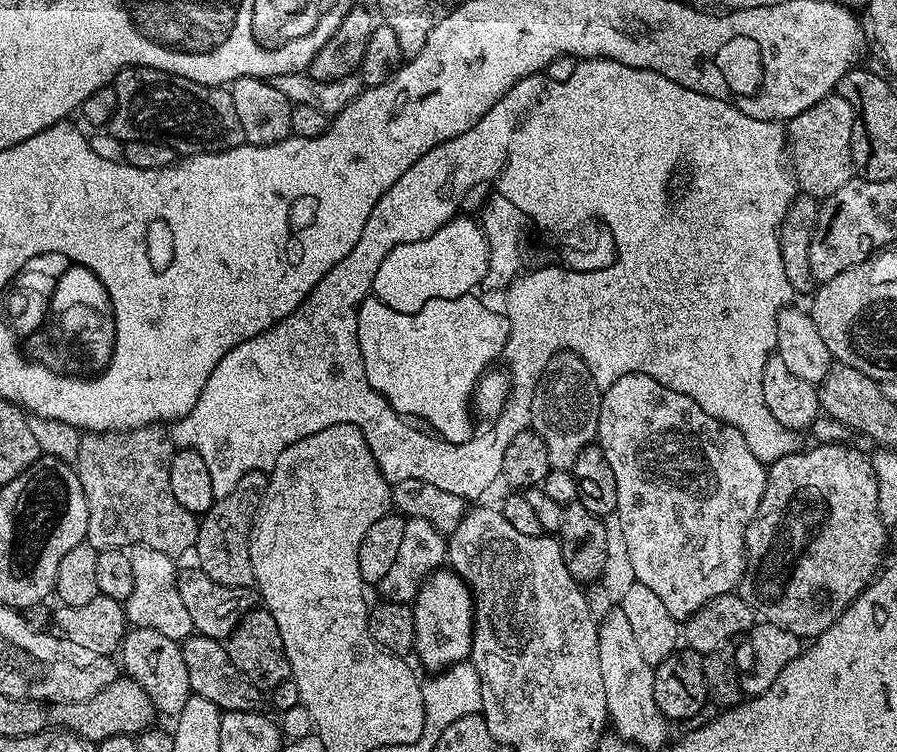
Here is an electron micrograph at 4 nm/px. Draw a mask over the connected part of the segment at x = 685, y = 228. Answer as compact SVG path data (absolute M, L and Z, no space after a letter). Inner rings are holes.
M584 58L584 59L581 59L581 60L580 60L580 61L579 61L579 63L577 63L577 65L576 65L576 69L575 69L575 70L574 70L574 74L570 74L570 78L569 78L569 79L568 79L568 81L567 81L567 82L554 82L554 81L553 81L553 80L549 80L549 79L548 79L548 77L547 77L547 75L544 75L544 74L533 74L533 75L531 75L531 76L527 76L527 77L526 77L526 79L525 79L525 80L520 80L520 81L518 81L518 83L516 83L516 84L515 84L515 86L514 86L514 87L513 87L513 88L511 88L511 89L510 89L510 91L508 91L508 93L507 93L507 94L506 94L506 95L504 95L504 96L503 96L503 98L502 98L502 99L501 99L501 100L499 100L499 101L498 101L498 103L497 103L497 104L496 104L496 105L494 105L494 107L492 107L492 109L490 109L490 110L489 110L489 112L487 112L487 114L485 114L485 115L484 115L484 116L483 116L483 118L482 118L482 119L480 119L480 121L478 121L478 122L477 122L477 124L476 124L476 125L474 125L474 126L473 126L473 128L471 128L471 129L470 129L470 130L466 130L466 134L458 134L458 138L450 138L450 139L449 139L449 140L447 140L447 141L446 141L446 142L442 142L442 143L441 143L441 144L439 144L439 145L438 145L438 146L434 146L434 147L433 147L433 148L431 148L431 149L430 149L430 150L429 150L429 152L427 152L427 154L425 154L425 155L424 155L424 159L422 159L422 160L419 160L419 161L418 161L418 162L414 162L414 166L410 166L410 170L406 170L406 174L402 174L402 178L398 178L398 182L394 182L394 186L390 186L390 190L386 190L386 194L382 194L382 198L381 198L381 199L380 199L380 201L379 201L379 202L378 202L378 206L374 206L374 211L372 211L372 212L371 212L371 214L370 214L370 218L366 218L366 227L365 227L365 228L364 228L364 229L363 229L363 230L362 230L362 238L358 238L358 242L357 242L357 243L356 243L356 245L355 245L355 246L354 246L354 250L350 250L350 254L346 254L346 258L342 258L342 262L338 262L338 263L337 263L337 264L335 264L335 266L334 266L334 267L332 267L332 269L331 269L331 270L329 270L329 271L328 271L328 272L327 272L327 274L325 274L325 275L324 275L324 277L323 277L323 278L321 278L321 279L320 279L320 281L319 281L319 282L317 282L317 283L316 283L316 285L315 285L315 286L314 286L314 290L313 290L313 291L312 291L312 292L311 292L311 293L310 293L310 294L309 294L309 296L307 296L307 298L305 298L305 300L304 300L304 301L302 301L302 302L301 302L301 304L299 304L299 305L298 305L298 307L297 307L297 308L295 308L295 309L294 309L294 311L293 311L293 312L291 312L291 313L290 313L290 315L288 315L288 317L287 317L287 318L285 318L285 319L284 319L284 320L283 320L283 321L282 321L282 322L278 322L278 323L277 323L277 324L276 324L276 325L275 325L275 326L274 326L274 327L272 327L272 328L271 328L271 329L270 329L270 330L266 330L266 331L265 331L265 332L263 332L263 333L262 333L262 334L258 334L258 335L257 335L257 336L255 336L255 337L254 337L254 338L250 338L250 339L249 339L249 340L247 340L247 341L246 341L246 342L242 342L242 343L241 343L241 344L239 344L239 345L238 345L238 346L234 346L234 350L230 350L230 354L226 354L226 355L225 355L225 356L224 356L224 357L223 357L223 358L222 358L222 362L218 362L218 366L214 366L214 374L210 374L210 378L206 378L206 386L205 386L205 387L204 387L204 389L203 389L203 390L202 390L202 394L201 394L201 395L200 395L200 397L199 397L199 398L198 398L198 402L197 402L197 403L196 403L196 405L195 405L195 406L194 406L194 410L190 410L190 414L186 414L186 415L185 415L185 416L184 416L184 417L183 417L183 418L182 418L182 419L180 419L180 420L177 420L177 421L175 421L175 423L173 423L173 424L172 424L172 425L171 425L171 428L170 428L170 435L171 435L171 437L172 437L172 443L173 443L173 445L175 445L175 447L176 447L176 448L177 448L177 449L182 449L182 448L192 448L192 449L193 449L193 450L195 450L195 451L196 451L196 452L197 452L197 453L198 453L198 455L201 455L201 456L202 456L202 458L203 458L203 460L204 460L204 461L205 461L205 462L206 462L206 466L207 466L207 468L209 468L209 470L210 470L210 482L214 482L214 494L215 494L215 495L216 495L216 497L218 497L218 498L219 498L219 497L222 497L222 496L225 496L225 495L226 495L226 494L230 494L230 490L234 490L234 486L238 486L238 482L239 482L239 481L240 481L240 479L241 479L241 478L242 478L242 474L250 474L250 473L251 473L251 472L268 472L268 471L269 471L269 470L270 470L270 469L272 469L272 467L274 467L274 466L275 466L275 464L276 464L276 463L277 463L277 462L278 462L278 458L279 458L279 457L280 457L280 455L281 455L281 454L282 454L282 450L286 450L286 449L287 449L287 448L289 448L289 446L290 446L290 445L292 445L292 444L293 444L293 443L294 443L294 442L298 442L298 441L299 441L299 440L301 440L301 439L302 439L302 438L306 438L306 437L307 437L307 436L309 436L309 435L310 435L310 434L314 434L314 433L315 433L315 432L317 432L317 431L318 431L318 430L326 430L326 426L334 426L334 425L335 425L335 424L352 424L352 425L354 425L354 427L355 427L355 428L357 428L357 429L358 429L358 430L362 430L362 434L363 434L363 435L364 435L364 437L365 437L365 438L366 438L366 442L367 442L367 443L368 443L368 445L369 445L369 446L370 446L370 450L371 450L371 451L372 451L372 452L373 452L373 453L374 453L374 455L376 455L376 465L378 465L378 467L379 467L379 468L380 468L380 473L382 473L382 475L383 475L383 476L384 476L384 477L385 477L385 478L386 478L386 479L388 479L388 481L390 481L390 482L395 482L395 481L397 481L397 480L405 480L405 479L406 479L406 478L418 478L418 482L428 482L428 481L432 481L432 484L433 484L433 485L434 485L434 486L438 486L438 490L447 490L447 492L449 492L449 493L450 493L450 494L458 494L458 495L459 495L459 496L460 496L460 497L461 497L461 498L463 498L463 500L464 500L464 501L465 501L465 502L466 502L466 501L469 501L469 500L471 500L471 498L472 498L472 499L474 499L474 500L476 500L476 499L478 499L478 498L479 498L479 496L480 496L480 495L482 495L482 494L483 494L483 492L484 492L484 491L486 491L486 490L487 490L487 488L488 488L488 487L490 487L490 486L491 486L491 484L492 484L492 483L494 483L494 482L495 482L495 480L496 480L496 479L497 479L497 480L498 480L498 481L499 481L499 480L500 480L500 479L501 479L501 476L502 476L502 458L506 458L506 446L510 446L510 441L511 441L511 440L512 440L512 439L514 439L514 434L518 434L518 433L519 433L519 432L522 432L522 431L525 431L525 429L527 429L527 428L528 428L528 419L529 419L529 413L530 413L530 411L529 411L529 407L530 407L530 404L531 404L531 396L532 396L532 393L533 393L533 392L535 392L535 390L536 390L536 386L537 386L537 384L538 384L538 383L539 383L539 381L540 381L540 364L544 364L544 360L548 360L548 352L552 352L552 348L556 348L556 344L572 344L572 348L580 348L580 349L582 349L582 351L583 351L583 352L584 352L584 356L588 356L588 361L589 361L589 362L590 362L590 363L592 363L592 366L591 366L591 368L589 368L589 369L588 369L588 370L595 370L595 371L596 371L596 380L600 380L600 384L613 384L613 383L614 383L614 382L615 382L615 380L617 380L617 379L618 379L618 378L622 378L622 377L623 377L623 376L625 376L625 375L626 375L626 374L630 374L630 373L631 373L631 372L641 372L641 373L642 373L642 374L646 374L646 375L647 375L647 376L649 376L649 377L650 377L650 378L654 378L654 379L655 379L655 380L656 380L656 381L658 381L658 382L659 382L659 384L661 384L661 385L662 385L662 386L666 386L666 387L667 387L667 388L669 388L669 389L670 389L670 390L674 390L674 391L675 391L675 392L677 392L677 393L678 393L678 394L686 394L686 398L690 398L690 399L691 399L691 400L693 400L693 401L694 401L694 402L695 402L695 403L696 403L696 405L697 405L697 406L698 406L698 407L699 407L699 408L700 408L700 409L702 409L702 410L703 410L703 411L704 411L704 413L705 413L705 414L707 414L707 415L708 415L708 416L711 416L711 417L712 417L712 419L714 419L714 420L719 420L719 421L720 421L720 423L721 423L721 424L728 424L728 425L729 425L729 426L731 426L731 428L736 428L736 429L737 429L737 430L738 430L738 431L739 431L739 432L740 432L740 433L741 433L741 434L742 434L742 438L743 438L743 439L744 439L744 441L745 441L745 442L746 442L746 446L750 446L750 454L754 454L754 458L758 458L758 459L759 459L759 460L761 460L761 462L762 462L762 463L763 463L763 464L764 464L764 465L766 465L766 466L767 466L767 465L769 465L769 464L771 464L771 463L772 463L772 461L773 461L773 460L775 460L775 459L776 459L776 457L778 457L778 456L789 456L789 454L790 454L790 453L792 453L792 452L794 452L794 451L797 451L797 448L798 448L798 444L796 444L796 436L797 436L797 433L796 433L796 432L795 432L795 431L792 431L792 430L789 430L789 429L786 429L786 428L784 428L784 427L782 427L782 426L781 426L781 425L780 425L780 424L779 424L779 422L778 422L778 421L777 421L777 420L775 420L775 418L774 418L774 417L773 417L773 416L772 416L772 415L771 415L771 414L770 414L770 410L769 410L769 409L768 409L768 407L767 407L767 406L766 406L766 398L762 398L762 370L763 370L763 369L764 369L764 367L765 367L765 366L766 366L766 362L767 362L767 361L768 361L768 358L769 358L769 355L770 355L770 353L771 353L771 352L772 352L772 351L773 351L773 349L775 349L775 347L776 347L776 314L777 314L777 311L778 311L778 310L779 310L779 309L781 309L781 308L783 308L783 307L785 307L785 305L787 305L787 304L788 304L788 303L789 303L789 301L791 301L791 300L788 300L788 299L790 299L790 298L792 298L792 299L793 299L793 296L794 296L794 293L793 293L793 290L792 290L792 287L791 287L791 286L790 286L790 282L789 282L789 281L788 281L788 279L787 279L787 278L786 278L786 272L785 272L785 271L784 271L784 270L782 270L782 250L781 250L781 249L780 249L780 233L779 233L779 231L780 231L780 224L781 224L781 223L782 223L782 221L784 221L784 215L785 215L785 214L786 214L786 213L787 213L787 212L788 212L788 210L789 210L789 208L791 208L791 207L792 207L792 205L793 205L793 203L794 203L794 201L795 201L795 200L796 200L796 199L797 199L797 196L798 196L798 189L797 189L797 187L796 187L796 181L795 181L795 179L794 179L794 177L793 177L793 175L792 175L792 173L791 173L791 171L790 171L790 168L789 168L789 165L788 165L788 164L787 164L787 163L786 163L786 132L785 132L785 129L784 129L784 128L783 128L783 127L781 127L781 125L780 125L780 124L779 124L779 123L776 123L776 122L773 122L773 121L770 121L770 120L755 120L755 119L754 119L754 118L750 118L750 117L749 117L749 116L747 116L747 115L746 115L746 114L742 114L742 113L741 113L741 112L740 112L740 110L739 110L739 108L737 108L737 107L736 107L736 105L735 105L735 104L733 104L733 103L731 103L731 102L729 102L729 101L727 101L727 100L719 100L719 99L718 99L718 98L710 98L710 97L709 97L709 96L703 96L703 95L702 95L702 94L698 94L698 93L697 93L697 92L695 92L695 91L694 91L694 90L686 90L686 86L678 86L678 82L670 82L670 78L666 78L666 77L665 77L665 76L663 76L663 75L662 75L662 74L658 74L658 73L657 73L657 72L651 72L651 71L650 71L650 70L642 70L642 69L641 69L641 68L631 68L631 67L630 67L630 66L622 66L622 62L614 62L614 61L613 61L613 60L601 60L601 59L599 59L599 58ZM487 180L510 180L510 184L511 184L511 188L510 188L510 190L509 190L509 192L508 192L508 196L509 196L509 198L508 198L508 197L507 197L507 199L508 199L508 204L509 204L509 207L511 207L511 208L524 208L524 212L532 212L532 220L540 220L540 224L532 224L532 231L535 231L535 232L536 232L536 234L540 234L540 236L550 236L550 232L552 232L552 228L568 228L568 236L572 236L572 252L573 252L573 255L574 255L574 260L572 260L572 268L550 268L550 267L549 267L549 266L548 266L548 265L546 265L546 263L544 263L544 262L540 262L540 263L537 263L537 264L536 264L536 265L535 265L535 272L533 272L533 273L532 273L532 274L531 274L531 276L527 276L527 277L523 277L523 278L522 278L522 279L520 279L520 280L518 280L518 279L513 279L513 280L512 280L512 281L511 281L511 283L512 283L512 285L513 285L513 286L514 286L514 292L513 292L513 293L512 293L512 295L511 295L511 299L509 299L509 300L508 300L508 304L507 304L507 306L506 306L506 307L505 307L505 308L504 308L504 309L503 309L503 311L504 311L504 312L505 312L505 313L506 313L506 315L507 315L507 318L508 318L508 325L509 325L509 326L510 326L510 338L509 338L509 339L508 339L508 341L507 341L507 342L506 342L506 346L505 346L505 347L504 347L504 355L503 355L503 357L502 357L502 360L503 360L503 363L504 363L504 364L505 364L505 365L506 365L506 371L507 371L507 374L508 374L508 386L509 386L509 389L510 389L510 391L509 391L509 394L508 394L508 401L507 401L507 402L506 402L506 406L505 406L505 407L504 407L504 409L503 409L503 410L502 410L502 414L501 414L501 415L500 415L500 417L498 417L498 419L496 419L496 420L494 420L494 421L491 421L491 423L489 423L489 424L488 424L488 425L487 425L487 427L485 427L485 428L488 428L488 429L486 429L486 430L485 430L485 432L484 432L484 433L482 433L482 434L481 434L481 436L480 436L480 433L479 433L479 434L476 434L476 435L473 435L473 437L472 437L472 439L471 439L471 440L468 440L468 441L466 441L466 442L462 442L462 443L461 443L461 444L455 444L455 443L454 443L454 442L450 442L450 441L446 441L446 440L444 440L444 439L441 439L441 438L440 438L440 436L438 436L438 435L436 435L436 434L433 434L433 433L432 433L432 432L431 432L431 431L428 431L428 430L425 430L425 431L426 431L426 432L419 432L419 430L418 430L418 429L416 429L416 428L415 428L415 426L414 426L414 425L416 425L416 424L415 424L415 423L412 423L412 422L409 422L409 421L408 421L408 420L407 420L407 419L405 419L405 417L404 417L404 416L403 416L403 415L400 415L400 413L399 413L399 412L396 412L396 411L395 411L395 409L393 409L393 408L392 408L392 407L391 407L391 405L389 405L389 404L388 404L388 400L387 400L387 399L386 399L386 398L385 398L385 397L383 397L383 396L382 396L382 394L380 394L380 393L379 393L379 392L378 392L378 390L374 390L374 386L370 386L370 382L369 382L369 381L368 381L368 379L367 379L367 378L366 378L366 370L365 370L365 369L364 369L364 363L363 363L363 362L362 362L362 350L361 350L361 349L360 349L360 347L359 347L359 346L358 346L358 344L332 344L332 340L358 340L358 314L359 314L359 313L360 313L360 312L361 312L361 310L360 310L360 307L361 307L361 306L362 306L362 302L363 302L363 301L364 301L364 300L365 300L365 299L366 299L366 298L367 298L367 297L368 297L368 296L369 296L369 295L370 295L370 293L371 293L371 290L372 290L372 283L373 283L373 282L374 282L374 274L378 274L378 266L382 266L382 258L386 258L386 254L390 254L390 250L394 250L394 249L395 249L395 248L398 248L398 247L400 247L400 246L402 246L402 245L403 245L403 244L409 244L409 243L410 243L410 242L418 242L418 241L419 241L419 240L425 240L425 239L426 239L426 238L427 238L427 237L428 237L428 236L429 236L429 235L430 235L430 234L434 234L434 233L435 233L435 232L437 232L437 230L439 230L439 228L440 228L440 227L441 227L441 226L442 226L442 225L444 225L444 224L446 224L446 223L448 223L448 221L449 221L449 220L451 220L451 219L453 219L453 217L455 217L455 216L456 216L456 215L457 215L457 213L459 213L459 212L460 212L460 211L461 211L461 208L460 208L460 203L462 203L462 202L463 202L463 200L464 200L464 195L466 195L466 194L467 194L467 192L468 192L468 191L470 191L470 190L471 190L471 188L476 188L476 187L478 187L478 186L479 186L479 184L484 184L484 183L486 183L486 182L487 182Z

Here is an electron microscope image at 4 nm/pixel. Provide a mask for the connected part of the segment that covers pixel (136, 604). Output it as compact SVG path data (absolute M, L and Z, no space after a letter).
M136 544L127 549L130 566L134 566L134 590L130 590L130 598L123 601L127 623L132 628L158 630L158 634L166 634L166 638L183 642L193 635L190 614L178 594L178 564L173 557L162 554L162 550L150 550L150 546Z

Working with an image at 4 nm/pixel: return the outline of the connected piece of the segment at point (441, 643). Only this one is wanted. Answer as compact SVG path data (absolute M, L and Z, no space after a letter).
M451 570L433 571L420 585L411 609L416 631L414 656L429 668L429 673L439 674L456 664L465 663L471 657L476 609L472 603L472 591L458 573Z

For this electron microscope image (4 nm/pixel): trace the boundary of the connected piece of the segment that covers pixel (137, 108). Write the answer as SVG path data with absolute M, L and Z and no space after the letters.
M135 66L123 68L115 78L114 87L118 94L118 106L112 115L110 131L120 139L120 142L135 140L139 134L141 137L170 146L181 157L197 156L207 152L225 152L246 142L242 122L238 122L238 110L234 110L234 98L227 87L199 84L181 76L172 76L162 70Z

